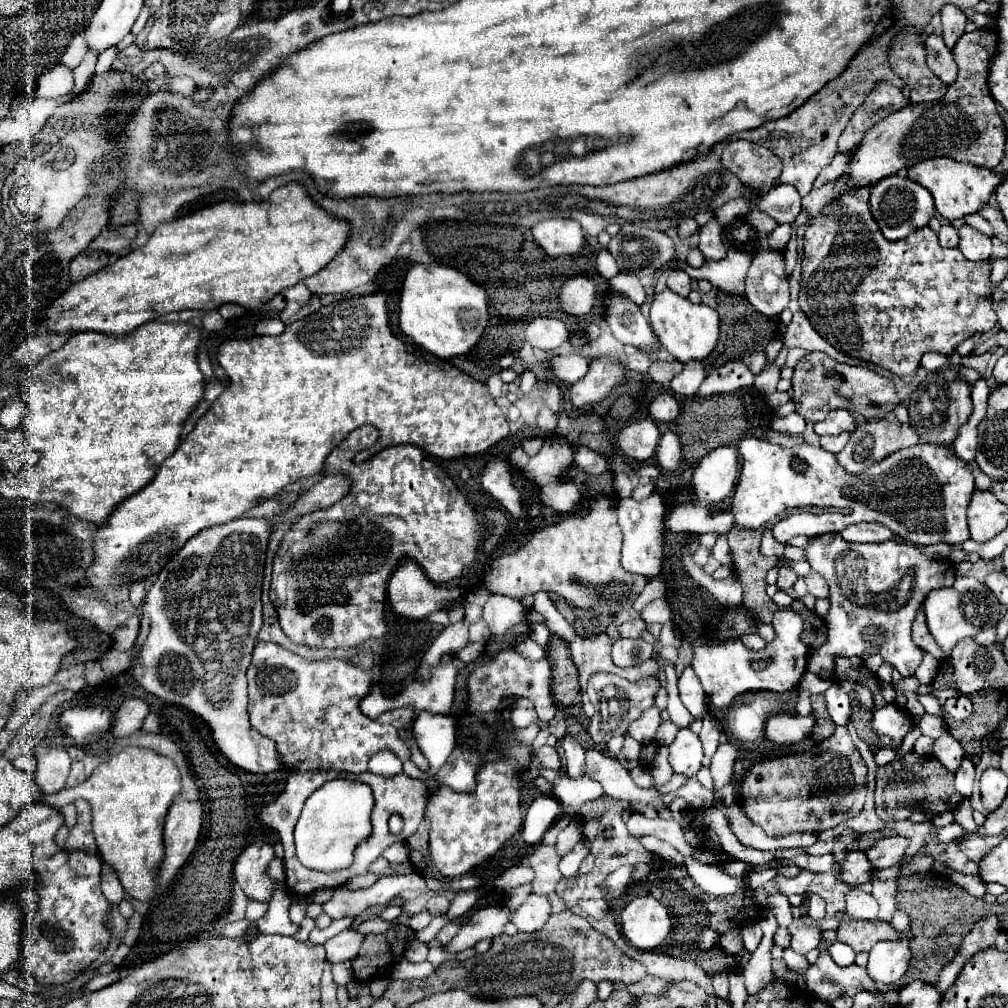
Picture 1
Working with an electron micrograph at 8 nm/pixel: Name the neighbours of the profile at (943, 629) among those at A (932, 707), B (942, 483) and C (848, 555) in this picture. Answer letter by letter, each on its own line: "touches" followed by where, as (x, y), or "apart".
A: apart
B: apart
C: touches (935, 589)

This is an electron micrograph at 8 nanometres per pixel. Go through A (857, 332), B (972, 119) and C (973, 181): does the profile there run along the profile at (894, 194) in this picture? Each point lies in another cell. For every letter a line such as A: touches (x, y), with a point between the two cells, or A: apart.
A: touches (880, 228)
B: touches (883, 178)
C: touches (926, 189)

